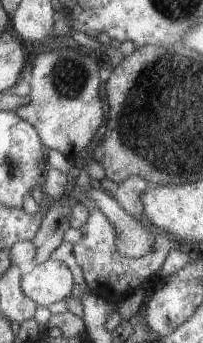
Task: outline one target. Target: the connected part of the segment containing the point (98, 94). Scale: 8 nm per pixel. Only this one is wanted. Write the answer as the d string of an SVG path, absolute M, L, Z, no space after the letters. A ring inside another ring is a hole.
M55 49L49 53L37 55L33 62L31 76L31 90L29 92L31 101L16 112L31 125L38 129L43 143L49 149L56 149L63 153L65 157L80 155L81 151L93 141L97 136L97 131L107 117L109 109L105 100L105 82L99 77L101 67L97 61L96 55L87 55L77 49Z

